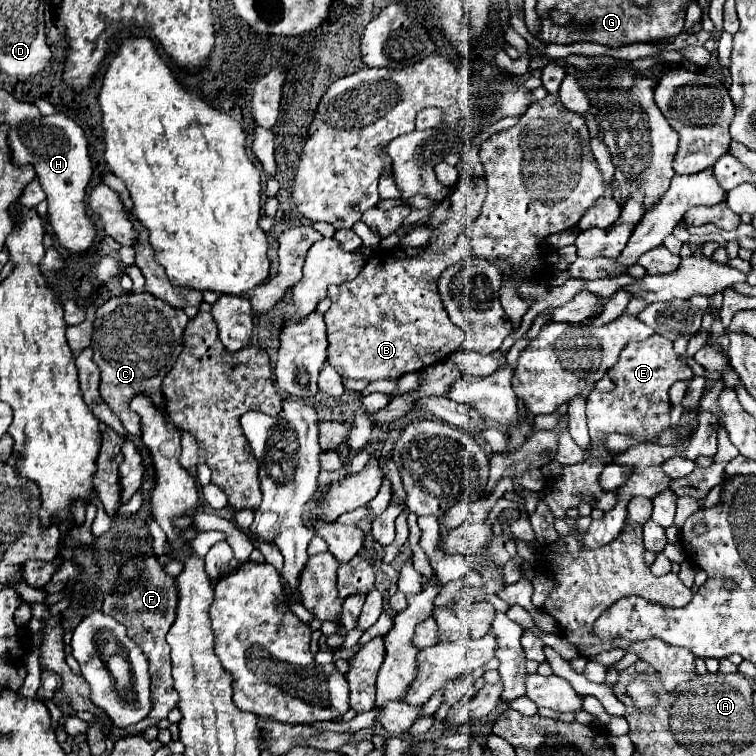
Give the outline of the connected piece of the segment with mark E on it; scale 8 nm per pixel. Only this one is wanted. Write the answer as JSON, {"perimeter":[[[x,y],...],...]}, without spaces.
{"perimeter":[[[656,333],[645,341],[627,343],[619,361],[607,371],[607,375],[613,379],[615,389],[609,393],[591,391],[587,397],[587,421],[593,445],[609,433],[623,433],[651,441],[669,427],[669,387],[679,379],[693,377],[691,369],[679,361],[679,355],[673,351],[673,342]]]}

